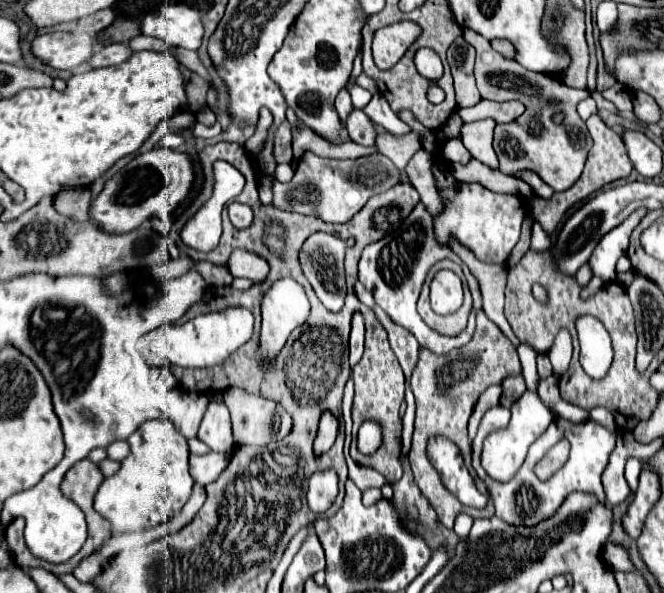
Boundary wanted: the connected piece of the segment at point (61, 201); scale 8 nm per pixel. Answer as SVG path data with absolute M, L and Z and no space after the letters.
M66 189L66 193L58 193L58 197L54 197L52 205L72 221L86 221L90 199L90 189Z

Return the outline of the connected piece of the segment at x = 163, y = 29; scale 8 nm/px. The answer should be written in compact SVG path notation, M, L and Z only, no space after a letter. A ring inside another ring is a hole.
M162 5L158 11L148 13L142 19L142 35L158 37L166 45L184 47L196 51L202 43L202 21L200 11L188 5Z

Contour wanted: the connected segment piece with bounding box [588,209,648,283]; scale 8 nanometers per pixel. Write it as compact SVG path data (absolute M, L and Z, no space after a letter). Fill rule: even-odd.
M636 209L634 213L630 213L630 217L626 217L622 225L614 227L600 239L600 243L588 259L588 267L594 277L600 277L604 283L616 281L616 261L626 253L628 237L632 229L638 225L638 219L642 219L646 213L648 209Z

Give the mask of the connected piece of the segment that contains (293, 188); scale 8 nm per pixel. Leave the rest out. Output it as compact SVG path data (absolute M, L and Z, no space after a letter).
M304 153L294 179L286 185L272 185L272 205L296 211L304 215L314 215L326 223L346 223L354 213L358 213L366 201L376 193L388 191L390 185L398 183L398 171L392 161L380 153L358 157L358 159L328 159L314 153Z

